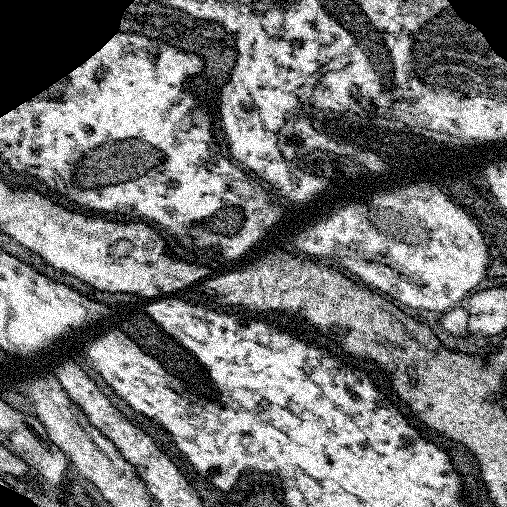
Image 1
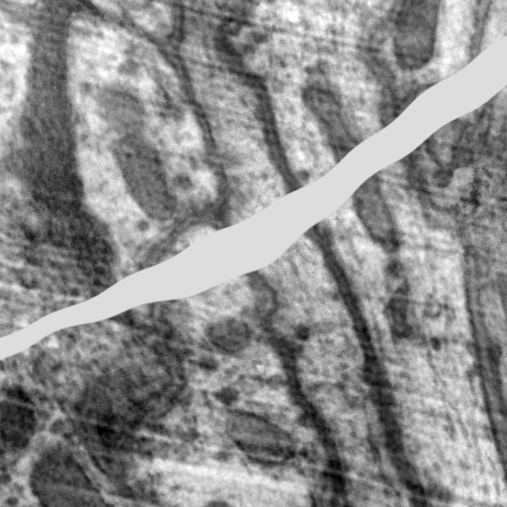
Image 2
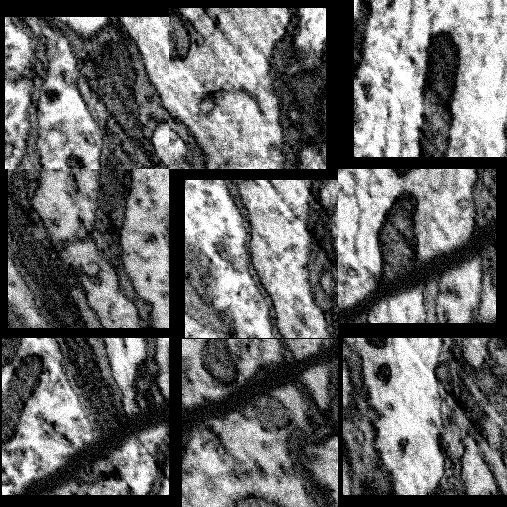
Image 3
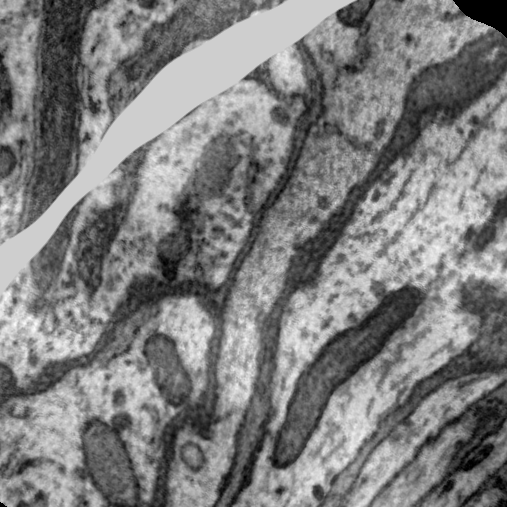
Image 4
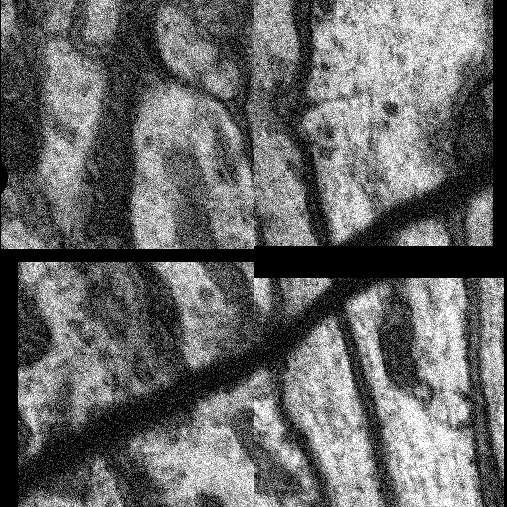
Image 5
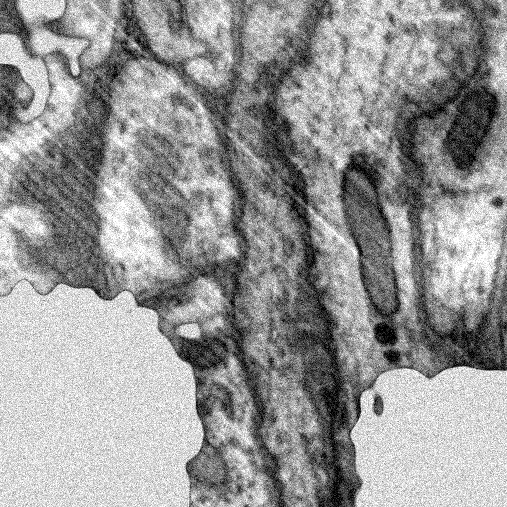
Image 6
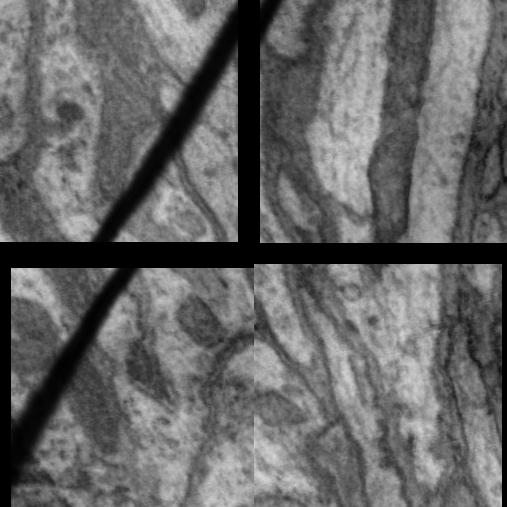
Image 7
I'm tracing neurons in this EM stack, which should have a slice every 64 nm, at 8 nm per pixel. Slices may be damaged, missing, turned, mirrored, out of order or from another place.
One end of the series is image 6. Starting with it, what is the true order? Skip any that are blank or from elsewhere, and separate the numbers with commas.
6, 2, 5, 1, 4, 3, 7

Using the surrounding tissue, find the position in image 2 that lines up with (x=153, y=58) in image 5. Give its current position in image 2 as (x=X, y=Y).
(x=83, y=3)

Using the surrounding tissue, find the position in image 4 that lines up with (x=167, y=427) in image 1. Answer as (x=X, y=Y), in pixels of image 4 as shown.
(x=408, y=385)

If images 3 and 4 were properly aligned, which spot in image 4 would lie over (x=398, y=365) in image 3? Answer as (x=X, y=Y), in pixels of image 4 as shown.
(x=308, y=445)

